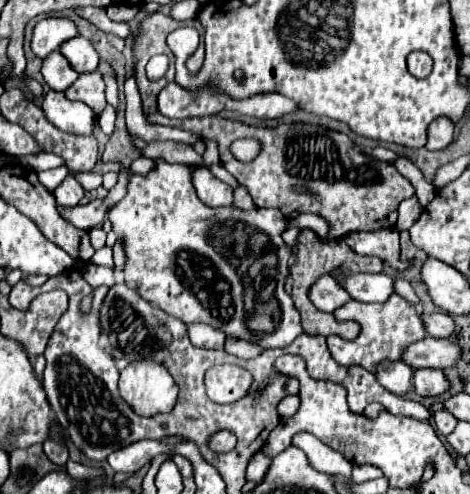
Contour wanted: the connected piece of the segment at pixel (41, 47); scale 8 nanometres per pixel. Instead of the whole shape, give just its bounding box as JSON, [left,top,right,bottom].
[31,18,79,58]

